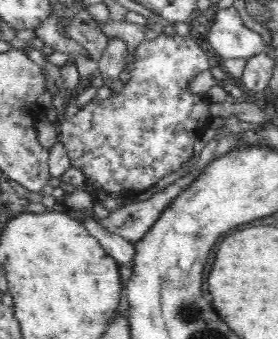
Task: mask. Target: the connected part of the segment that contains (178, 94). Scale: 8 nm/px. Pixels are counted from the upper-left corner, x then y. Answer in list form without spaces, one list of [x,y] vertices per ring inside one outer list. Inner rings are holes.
[[[163,32],[155,39],[143,40],[137,45],[133,60],[134,68],[130,73],[130,80],[124,85],[122,92],[113,95],[113,97],[108,92],[98,94],[98,96],[93,98],[84,106],[84,108],[79,109],[74,116],[71,116],[70,118],[62,118],[58,122],[58,127],[59,140],[65,144],[67,153],[71,158],[72,166],[80,169],[87,178],[87,181],[89,181],[94,187],[101,187],[109,193],[121,193],[121,198],[135,200],[156,190],[157,181],[163,179],[165,175],[177,171],[185,161],[191,159],[193,154],[193,143],[195,143],[195,141],[197,141],[197,139],[209,129],[211,119],[214,117],[211,116],[211,113],[209,112],[209,105],[212,103],[211,100],[209,100],[209,97],[207,97],[206,94],[191,94],[189,88],[187,88],[187,85],[191,83],[191,79],[195,79],[195,77],[197,77],[202,71],[210,69],[209,58],[206,52],[191,38],[191,35],[184,36],[181,34],[175,34],[173,36],[165,35]]]

